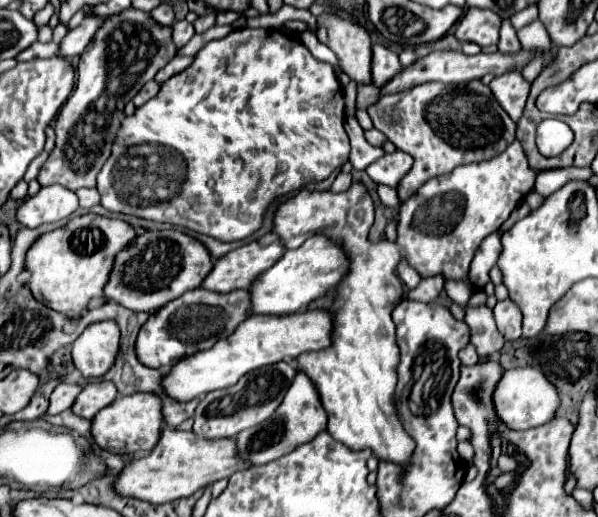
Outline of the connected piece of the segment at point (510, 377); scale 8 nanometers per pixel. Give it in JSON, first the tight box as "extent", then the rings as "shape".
{"extent":[494,366,560,430],"shape":[[[530,366],[504,370],[504,378],[500,380],[500,386],[496,386],[494,400],[496,400],[496,412],[500,412],[500,420],[504,420],[504,424],[510,426],[512,430],[538,428],[550,422],[560,406],[560,396],[556,392],[556,386],[548,382],[542,370]]]}

